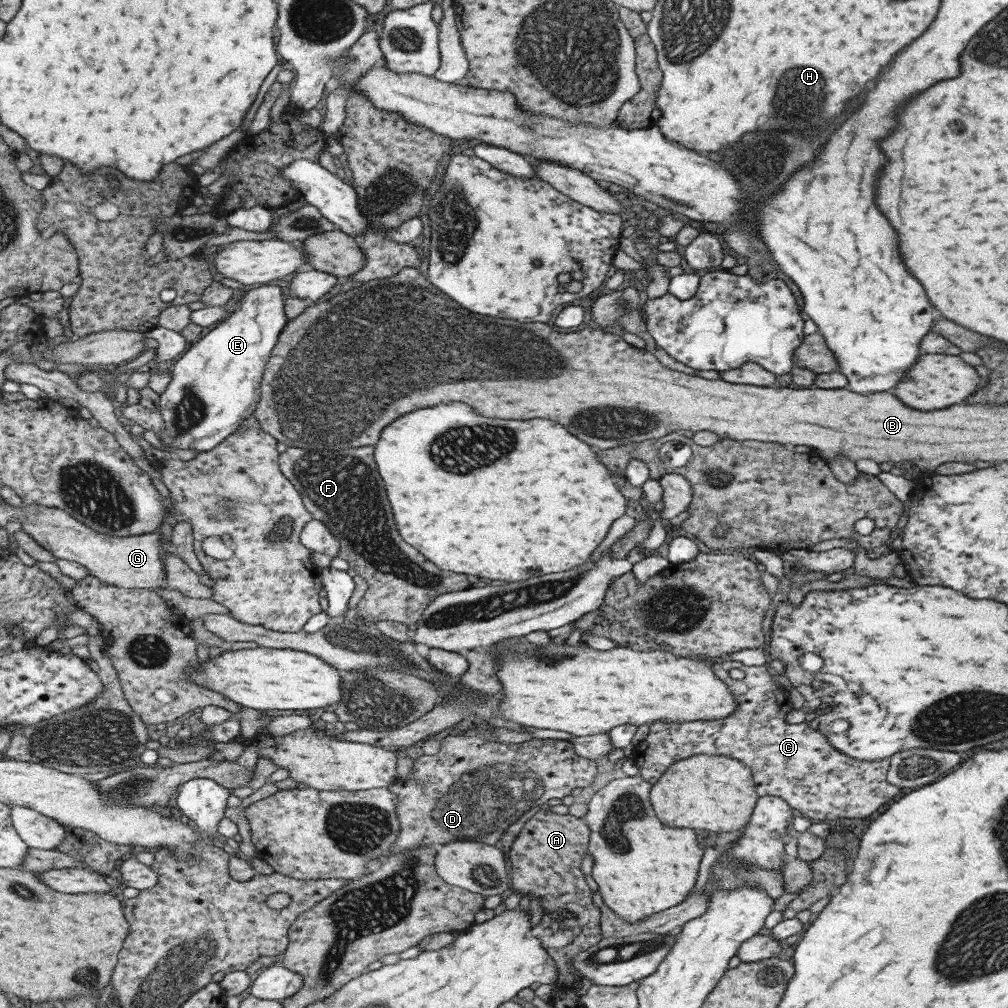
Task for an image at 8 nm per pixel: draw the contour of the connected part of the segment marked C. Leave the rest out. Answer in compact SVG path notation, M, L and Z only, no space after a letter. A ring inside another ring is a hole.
M730 658L728 660L723 660L721 663L710 663L710 667L712 668L713 674L722 680L722 683L725 683L725 686L734 694L734 699L736 700L736 709L730 716L726 716L725 718L718 718L717 720L692 720L689 724L653 724L651 728L649 728L649 734L642 742L630 751L630 760L633 761L635 766L637 766L638 772L641 775L640 778L646 780L650 785L652 785L659 776L661 776L661 772L669 766L669 764L673 764L673 762L677 762L677 760L681 760L681 758L687 758L687 756L695 756L699 754L705 755L718 755L718 756L727 756L733 760L737 760L741 762L746 768L749 768L751 772L752 781L754 784L755 793L757 793L757 797L761 796L769 796L769 797L778 797L781 800L785 801L793 812L796 815L806 817L808 820L813 821L828 821L828 820L837 820L837 818L865 818L869 816L869 814L875 812L879 808L879 806L885 804L885 802L889 801L889 799L893 798L898 794L901 790L898 786L893 786L886 781L886 772L889 768L889 760L881 759L877 761L857 761L855 759L851 759L851 757L847 755L843 755L843 753L833 749L825 736L819 733L819 730L811 730L808 728L806 722L798 723L798 724L788 724L785 722L785 715L792 709L791 703L788 702L788 693L782 689L782 687L778 687L774 683L774 677L772 674L768 674L769 668L767 664L761 666L745 666L738 661L733 661ZM731 668L739 668L744 672L744 677L740 680L735 680L729 677L729 670Z

